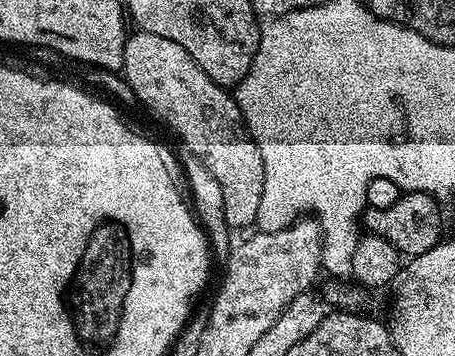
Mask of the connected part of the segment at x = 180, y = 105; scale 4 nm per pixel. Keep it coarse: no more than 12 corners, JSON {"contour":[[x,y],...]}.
{"contour":[[131,32],[120,73],[253,226],[264,159],[233,96],[172,39]]}

